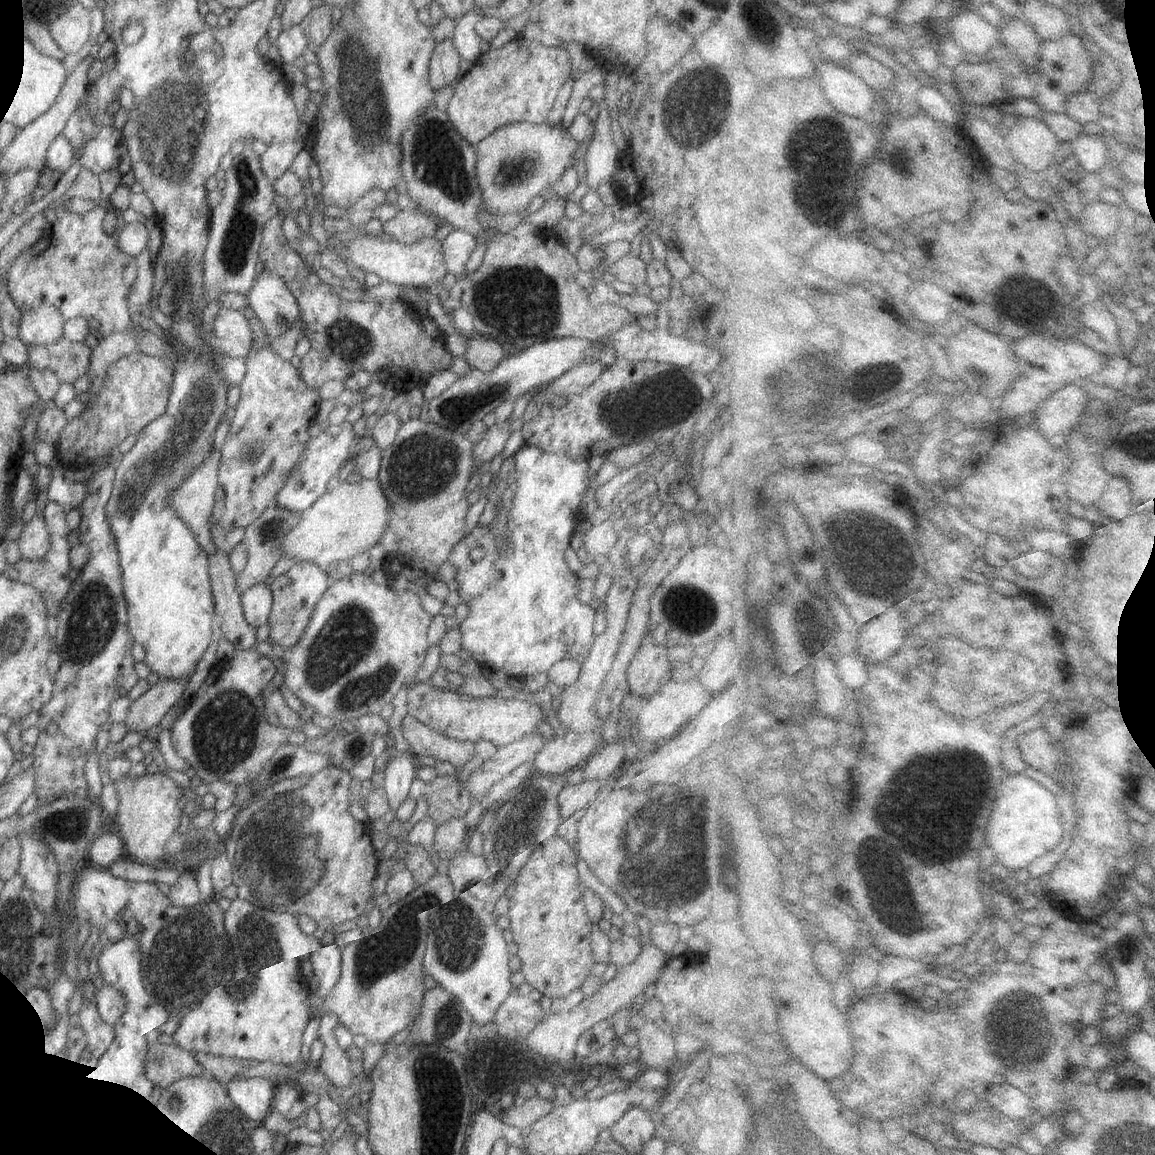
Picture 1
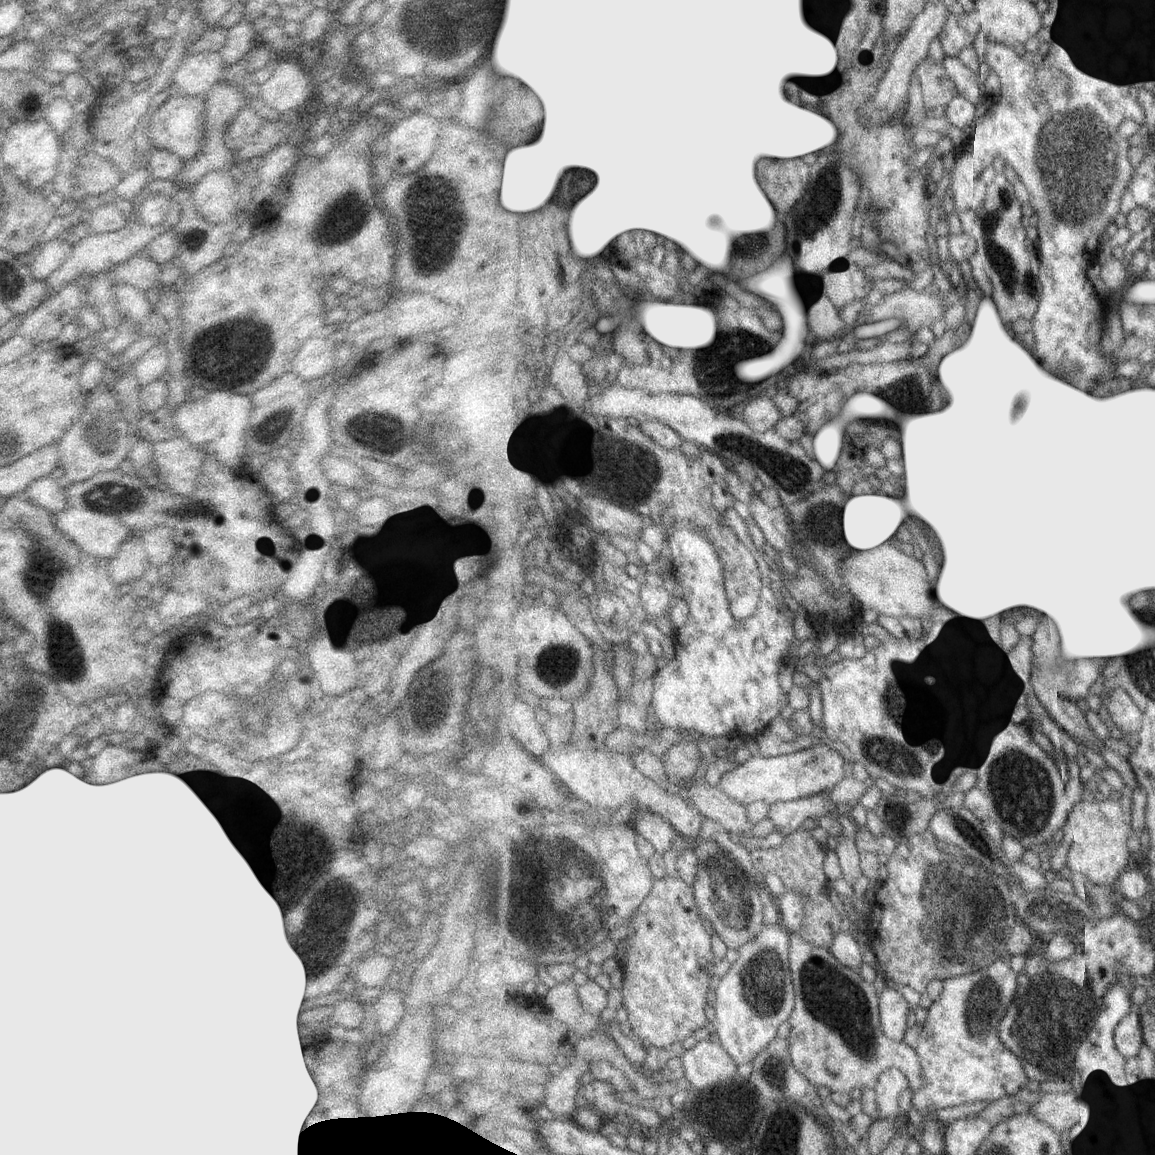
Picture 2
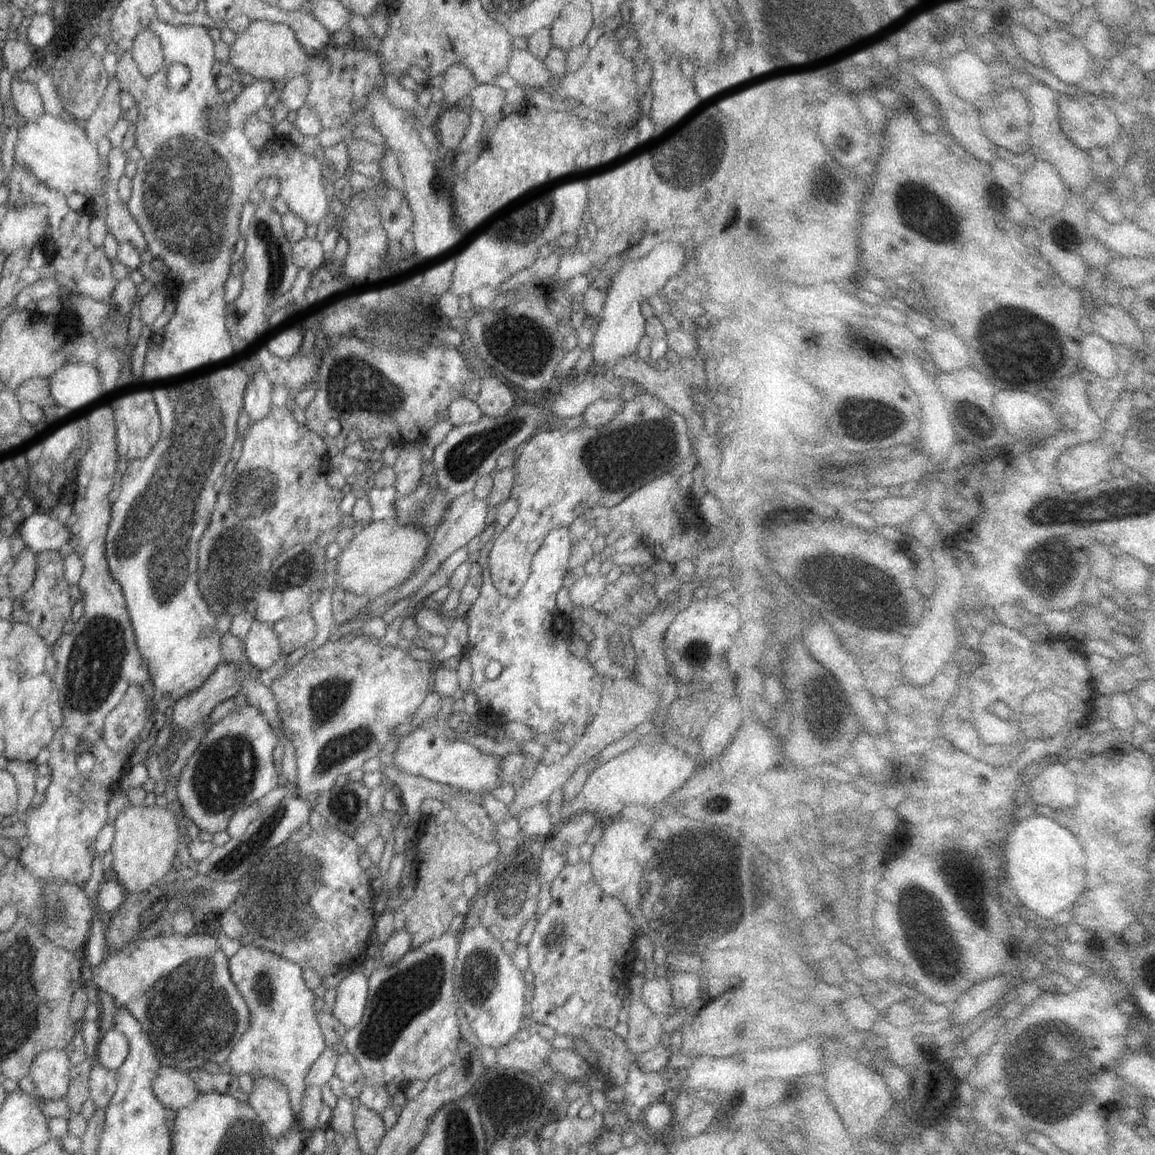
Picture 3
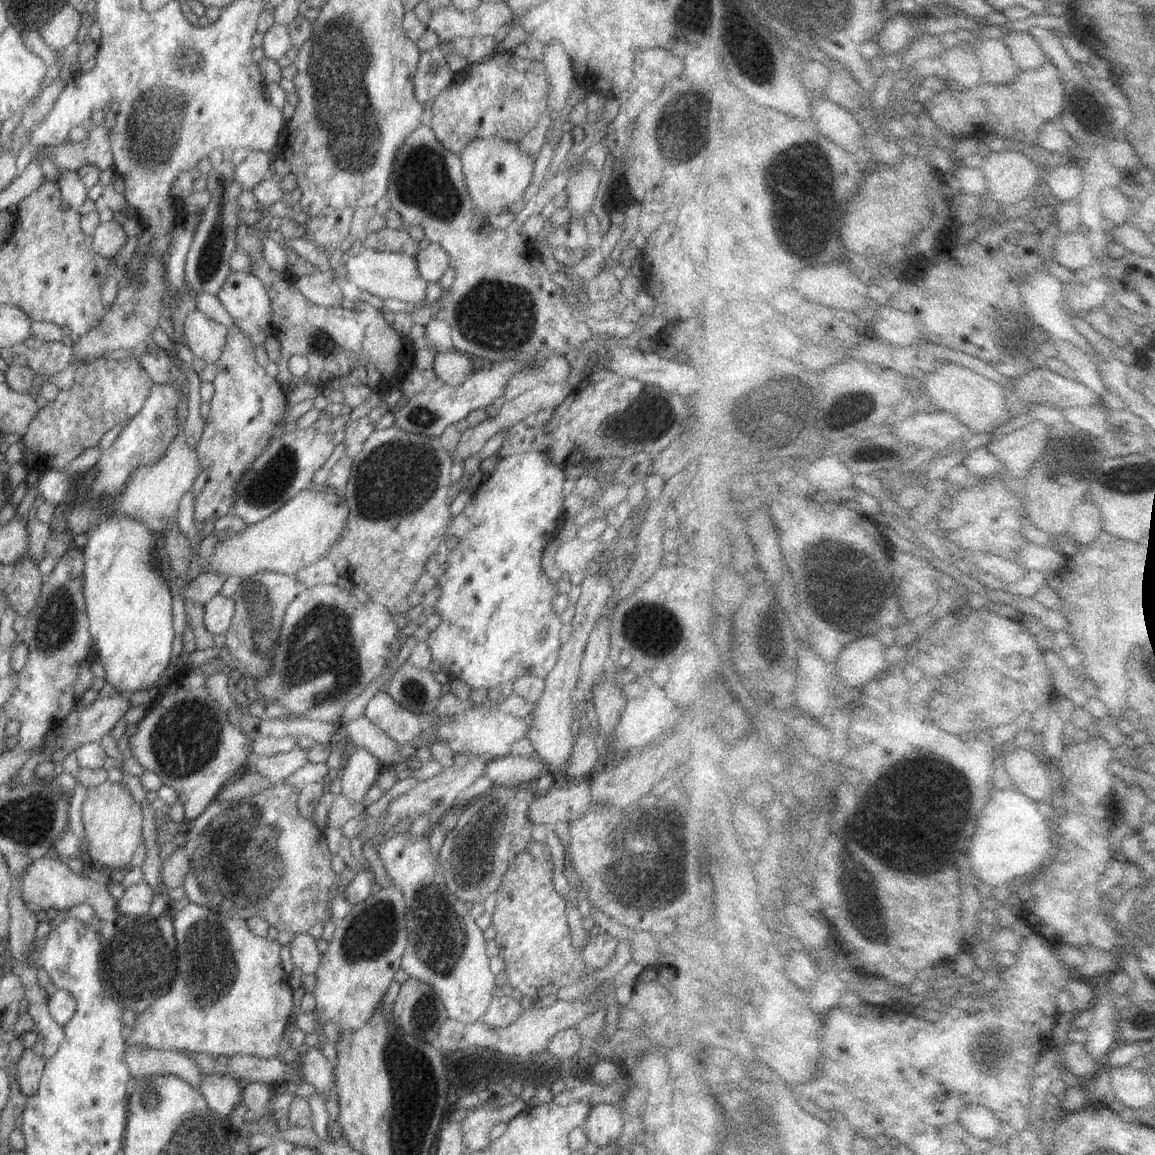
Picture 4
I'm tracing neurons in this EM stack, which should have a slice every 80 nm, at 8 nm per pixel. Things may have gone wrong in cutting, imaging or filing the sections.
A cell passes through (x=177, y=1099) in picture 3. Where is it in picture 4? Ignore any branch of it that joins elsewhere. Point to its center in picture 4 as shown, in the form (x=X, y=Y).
(x=141, y=1061)

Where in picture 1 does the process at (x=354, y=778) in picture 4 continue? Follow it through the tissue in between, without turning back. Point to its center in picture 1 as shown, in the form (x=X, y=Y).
(x=399, y=771)

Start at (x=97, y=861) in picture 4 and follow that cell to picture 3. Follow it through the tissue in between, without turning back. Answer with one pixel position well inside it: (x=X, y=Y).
(x=144, y=845)

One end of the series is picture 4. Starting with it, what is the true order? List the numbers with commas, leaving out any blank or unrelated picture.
4, 1, 2, 3

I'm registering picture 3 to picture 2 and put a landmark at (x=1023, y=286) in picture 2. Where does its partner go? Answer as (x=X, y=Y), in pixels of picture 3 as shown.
(x=244, y=321)

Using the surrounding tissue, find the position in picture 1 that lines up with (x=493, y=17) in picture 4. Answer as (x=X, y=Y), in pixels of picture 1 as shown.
(x=510, y=3)

